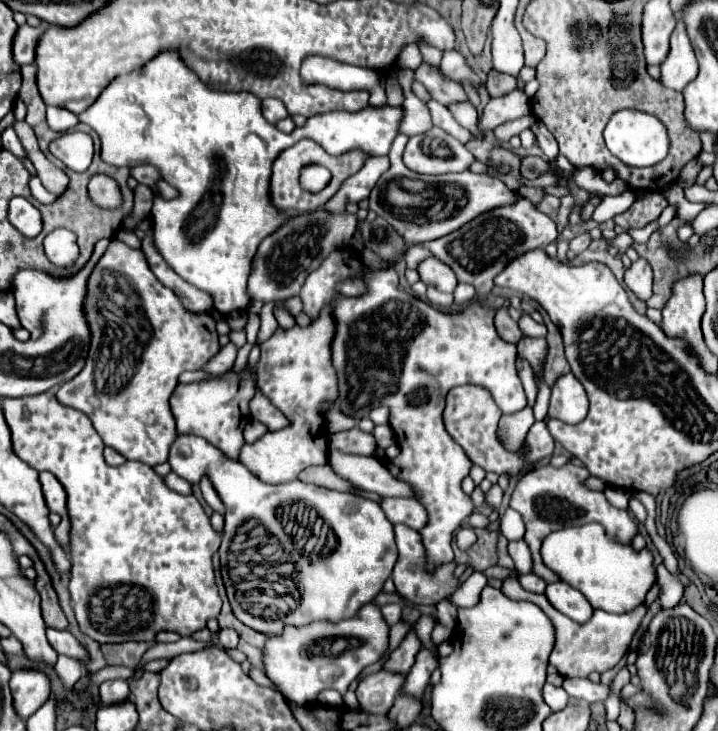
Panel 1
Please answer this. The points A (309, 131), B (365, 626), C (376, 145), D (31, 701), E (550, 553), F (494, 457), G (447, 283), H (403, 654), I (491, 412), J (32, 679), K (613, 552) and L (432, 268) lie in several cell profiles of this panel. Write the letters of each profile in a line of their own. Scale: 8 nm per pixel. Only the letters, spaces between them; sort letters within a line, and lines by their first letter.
A C
B
D J
E K
F I
G L
H

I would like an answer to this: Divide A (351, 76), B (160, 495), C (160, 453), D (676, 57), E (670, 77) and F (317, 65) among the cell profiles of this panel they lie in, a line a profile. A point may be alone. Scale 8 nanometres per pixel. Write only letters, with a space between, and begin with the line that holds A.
A F
B
C
D E

